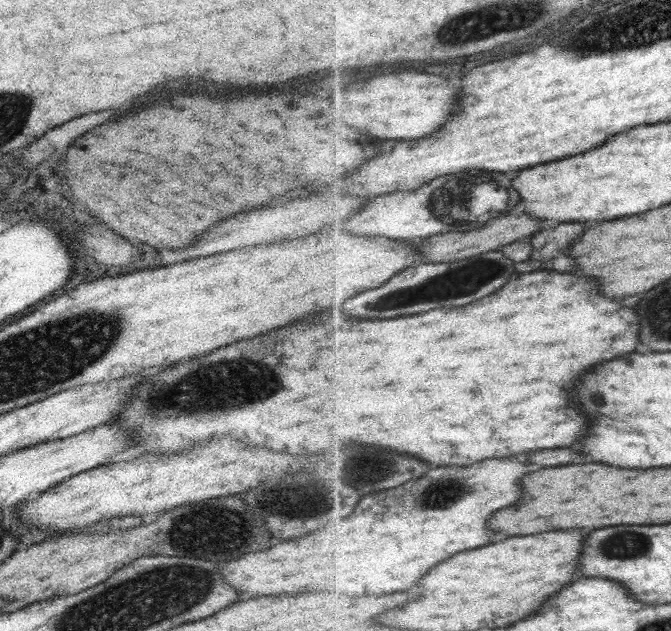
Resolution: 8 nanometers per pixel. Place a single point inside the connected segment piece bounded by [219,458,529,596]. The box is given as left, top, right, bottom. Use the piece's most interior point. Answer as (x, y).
(445, 512)

